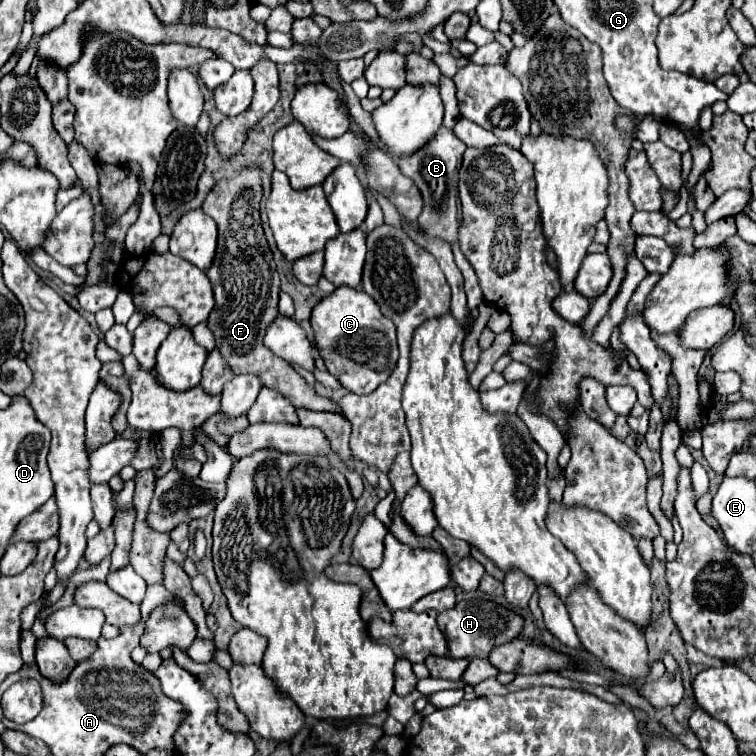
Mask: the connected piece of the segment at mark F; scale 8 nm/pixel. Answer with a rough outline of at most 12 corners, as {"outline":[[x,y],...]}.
{"outline":[[260,170],[202,204],[218,224],[208,328],[236,376],[292,406],[340,412],[262,342],[280,278]]}

